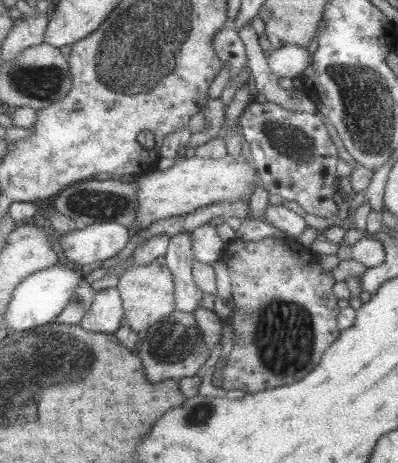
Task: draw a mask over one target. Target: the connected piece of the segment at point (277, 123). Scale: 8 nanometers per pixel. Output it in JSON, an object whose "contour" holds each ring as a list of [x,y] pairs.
{"contour":[[[252,98],[239,116],[237,129],[250,144],[251,164],[259,175],[260,186],[269,191],[269,196],[279,194],[283,200],[294,200],[306,213],[321,218],[338,214],[333,196],[340,190],[335,172],[339,155],[321,117],[315,113],[293,112],[267,99]]]}

